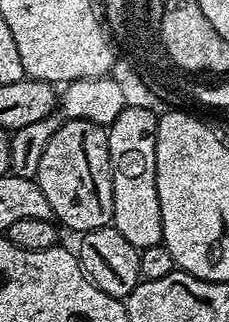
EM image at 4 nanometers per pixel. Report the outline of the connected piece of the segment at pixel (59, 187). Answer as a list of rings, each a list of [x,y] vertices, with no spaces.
[[[64,120],[50,142],[46,142],[34,179],[42,194],[46,194],[46,202],[50,202],[53,217],[75,234],[111,225],[112,167],[105,125],[89,120]]]

